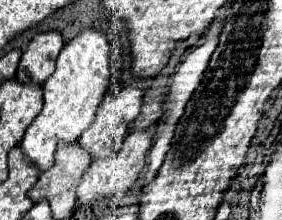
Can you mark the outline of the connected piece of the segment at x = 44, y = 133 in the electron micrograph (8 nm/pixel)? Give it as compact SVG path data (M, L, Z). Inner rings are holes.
M83 30L77 38L67 42L57 58L57 70L53 76L47 78L43 84L43 110L27 128L25 138L21 140L19 148L23 150L25 158L37 166L39 172L45 172L53 166L53 156L57 144L63 142L77 142L81 132L89 128L95 118L95 110L103 100L111 78L111 44L107 42L105 32L97 30Z

